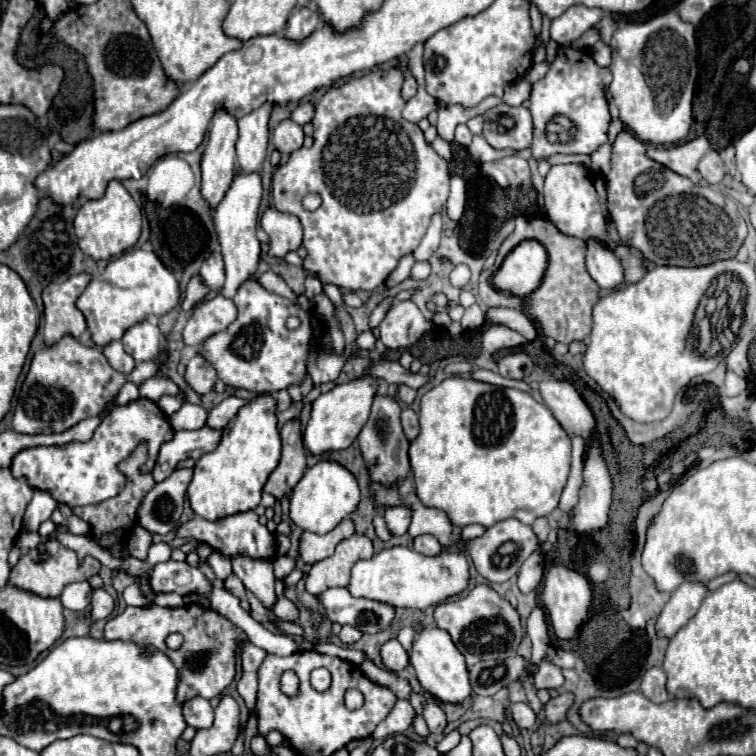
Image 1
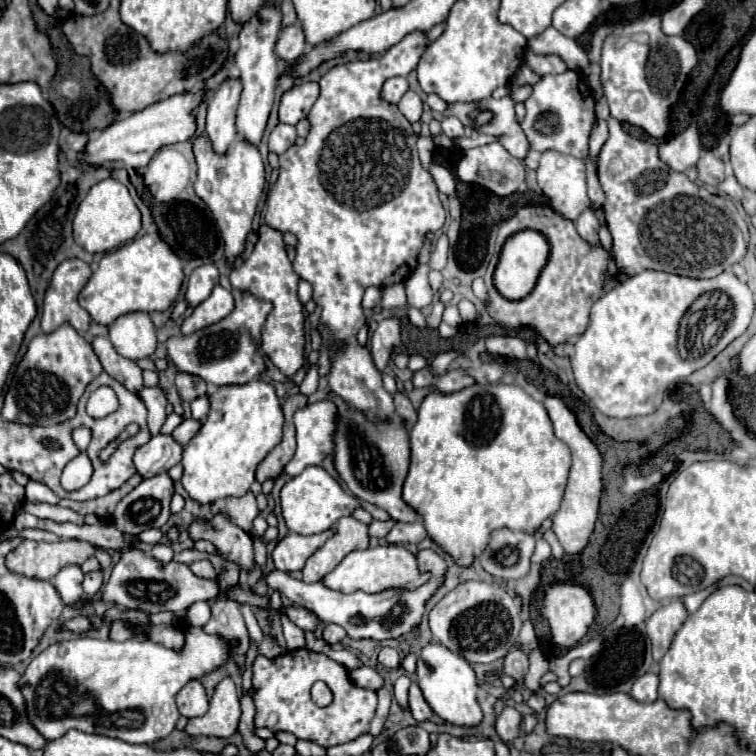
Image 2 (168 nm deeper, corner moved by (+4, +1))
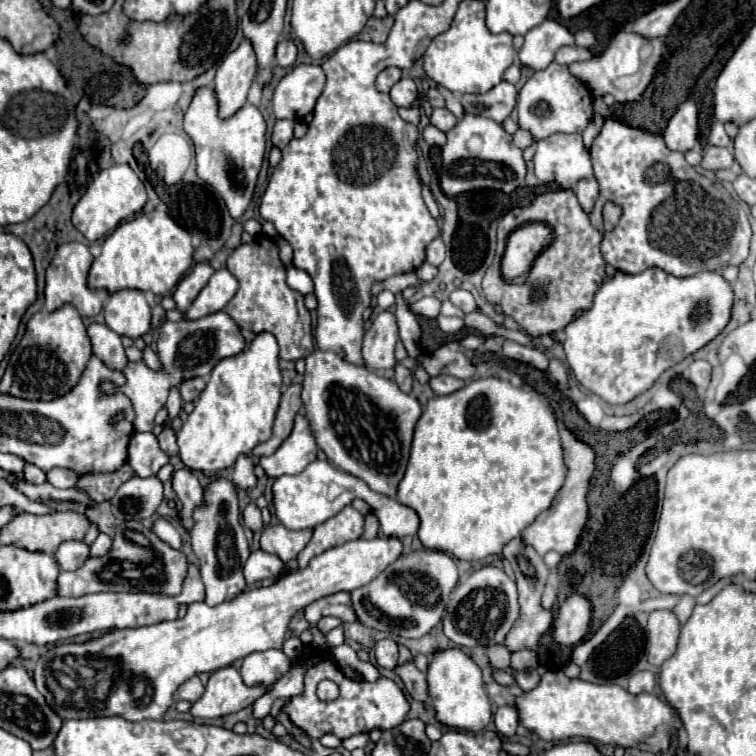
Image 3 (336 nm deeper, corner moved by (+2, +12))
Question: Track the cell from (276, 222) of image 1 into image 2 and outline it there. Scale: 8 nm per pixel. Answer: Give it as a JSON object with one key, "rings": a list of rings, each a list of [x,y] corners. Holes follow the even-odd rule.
{"rings":[[[263,223],[259,227],[259,241],[253,249],[253,253],[249,255],[249,259],[231,271],[229,275],[233,289],[237,291],[251,291],[255,297],[261,297],[265,301],[273,303],[273,311],[267,317],[267,323],[263,327],[263,343],[261,343],[261,351],[269,357],[269,361],[287,377],[293,377],[301,367],[303,367],[303,345],[305,345],[305,337],[303,337],[303,313],[299,307],[299,299],[297,299],[297,283],[299,283],[299,275],[293,271],[291,261],[287,257],[287,249],[285,249],[285,241],[283,241],[283,233],[269,227],[267,223]]]}

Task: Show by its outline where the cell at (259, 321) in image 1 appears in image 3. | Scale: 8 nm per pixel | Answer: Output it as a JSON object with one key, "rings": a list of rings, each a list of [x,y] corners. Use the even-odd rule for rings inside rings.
{"rings":[[[215,312],[199,320],[181,320],[181,322],[165,322],[159,330],[157,340],[157,356],[161,362],[159,370],[151,370],[143,360],[129,362],[123,370],[125,386],[123,392],[131,400],[135,410],[135,432],[151,432],[151,422],[155,414],[165,406],[169,390],[179,386],[179,382],[189,378],[205,378],[211,374],[211,368],[227,356],[235,356],[245,348],[245,340],[237,328],[237,324],[225,312]]]}

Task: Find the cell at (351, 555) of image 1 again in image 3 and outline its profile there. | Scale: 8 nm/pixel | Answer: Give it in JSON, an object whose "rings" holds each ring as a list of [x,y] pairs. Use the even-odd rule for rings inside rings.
{"rings":[[[345,506],[339,514],[335,514],[333,518],[329,518],[323,524],[319,524],[313,530],[313,538],[309,540],[309,544],[297,556],[299,568],[305,568],[313,556],[317,556],[329,548],[335,548],[349,540],[361,538],[363,522],[365,522],[363,514],[359,514],[353,506]]]}

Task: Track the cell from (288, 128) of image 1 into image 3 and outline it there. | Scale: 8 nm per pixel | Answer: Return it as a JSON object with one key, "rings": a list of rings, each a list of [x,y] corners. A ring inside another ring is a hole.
{"rings":[[[277,120],[275,128],[273,128],[273,136],[271,136],[273,146],[283,150],[291,142],[291,138],[293,138],[293,122],[291,120]]]}

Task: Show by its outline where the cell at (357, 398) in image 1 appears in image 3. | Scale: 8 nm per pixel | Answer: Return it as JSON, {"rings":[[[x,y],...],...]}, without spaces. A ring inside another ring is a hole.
{"rings":[[[303,416],[295,418],[293,432],[287,436],[287,440],[271,454],[261,458],[261,468],[269,478],[279,476],[293,476],[305,470],[307,464],[311,464],[317,458],[317,444],[315,438],[309,432],[307,420]]]}

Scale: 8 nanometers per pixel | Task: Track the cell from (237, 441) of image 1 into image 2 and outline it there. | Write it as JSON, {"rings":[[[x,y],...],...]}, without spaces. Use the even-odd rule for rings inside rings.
{"rings":[[[257,379],[245,385],[213,389],[211,411],[199,433],[183,449],[181,483],[199,505],[211,505],[227,497],[243,497],[255,481],[261,459],[281,441],[283,413],[273,385]]]}

